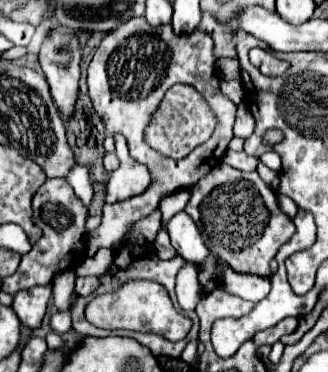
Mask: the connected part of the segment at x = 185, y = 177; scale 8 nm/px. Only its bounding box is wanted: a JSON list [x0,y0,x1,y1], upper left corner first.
[87,18,237,257]

